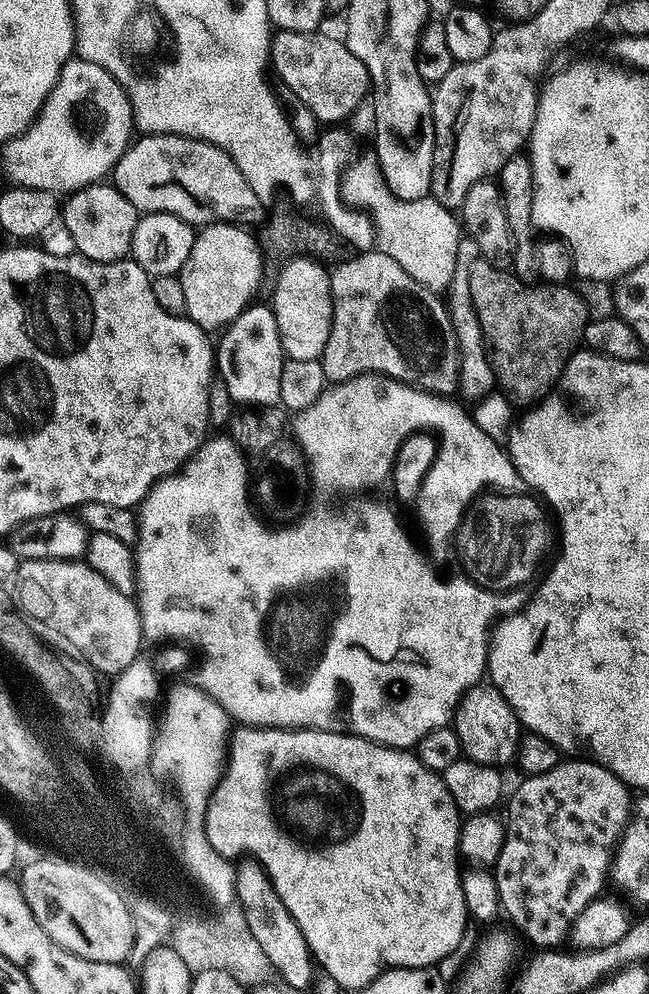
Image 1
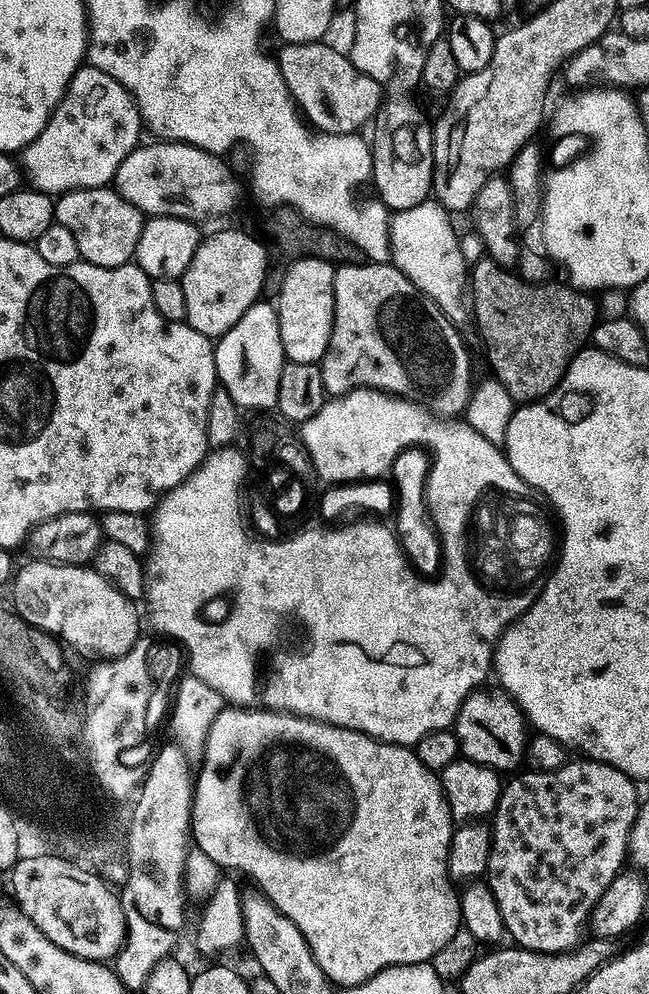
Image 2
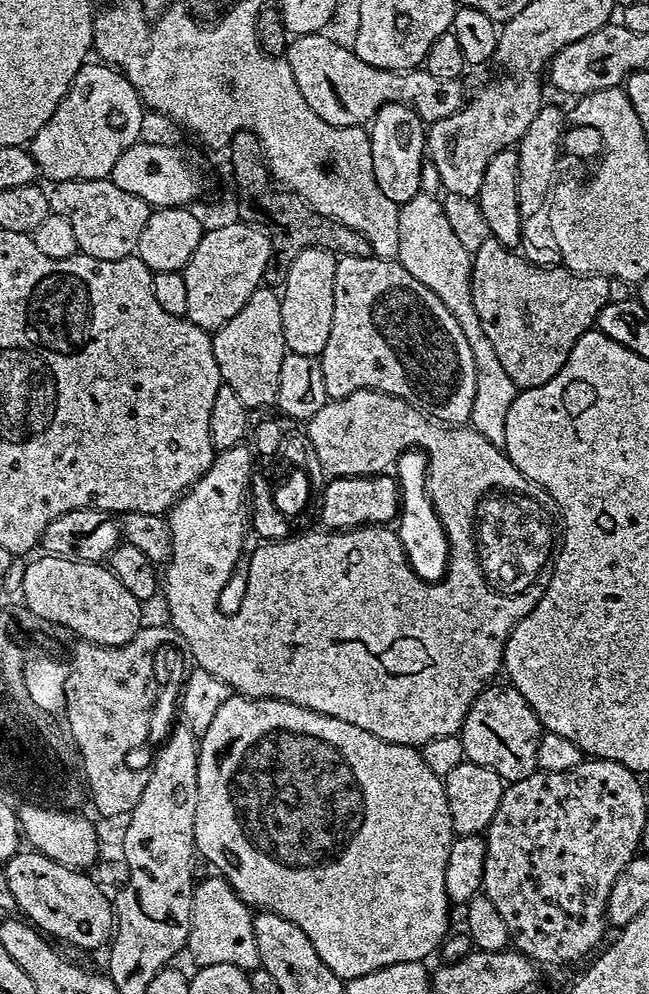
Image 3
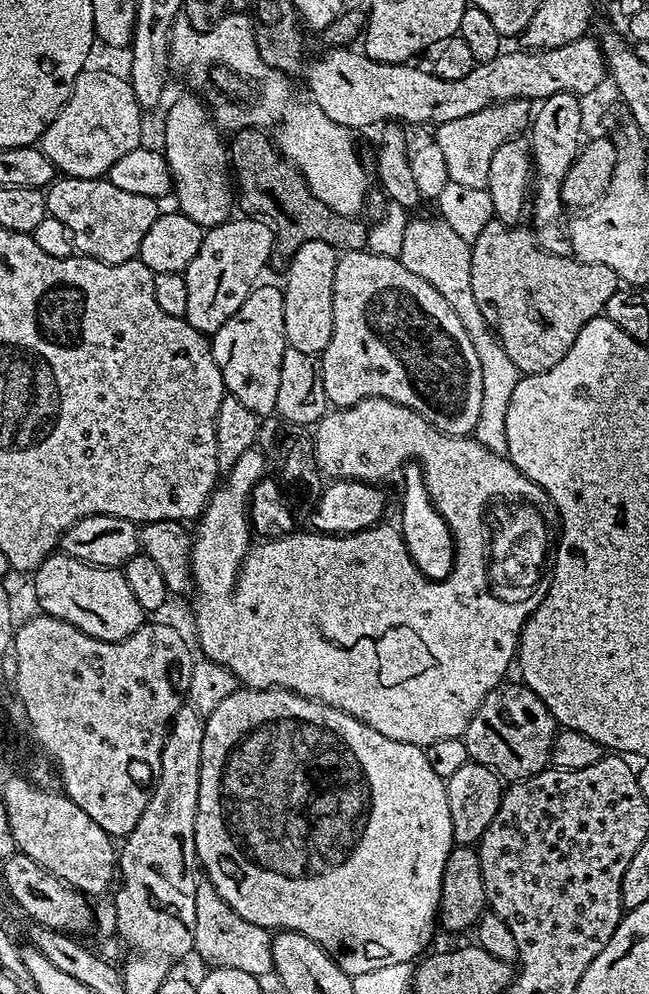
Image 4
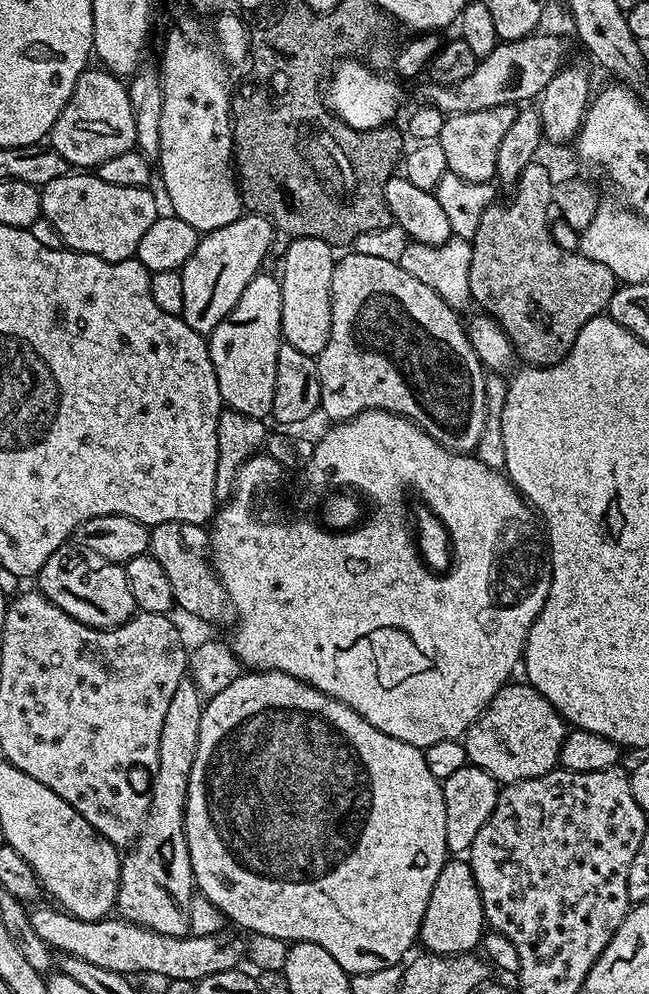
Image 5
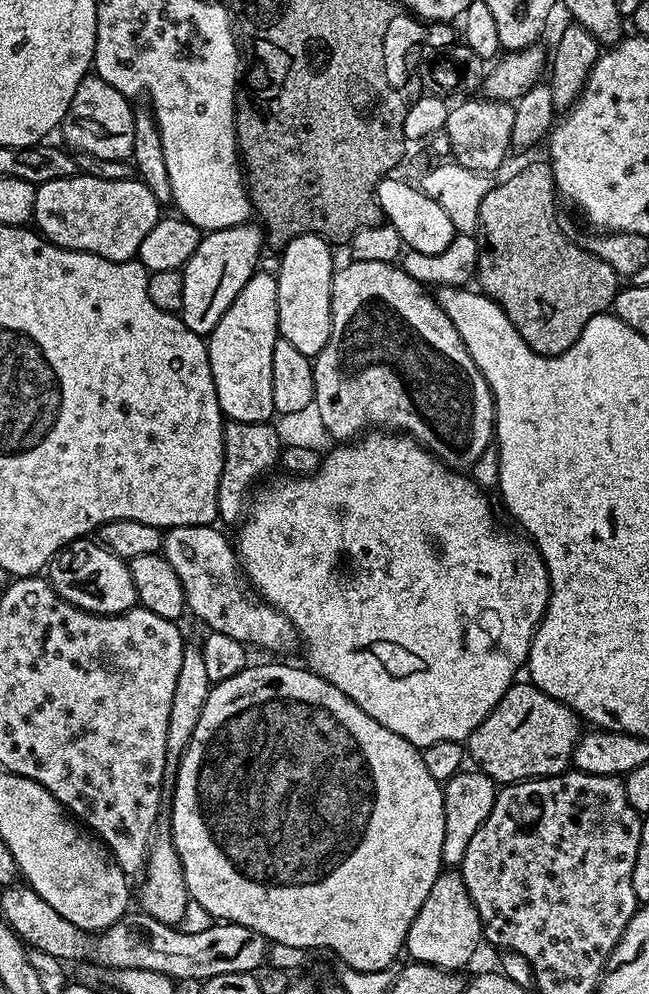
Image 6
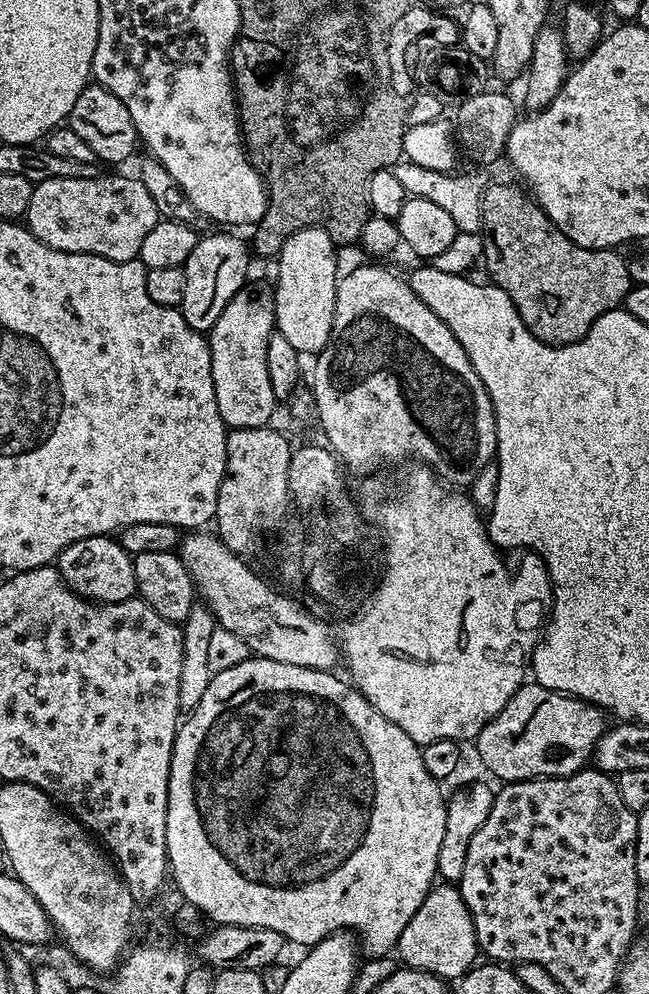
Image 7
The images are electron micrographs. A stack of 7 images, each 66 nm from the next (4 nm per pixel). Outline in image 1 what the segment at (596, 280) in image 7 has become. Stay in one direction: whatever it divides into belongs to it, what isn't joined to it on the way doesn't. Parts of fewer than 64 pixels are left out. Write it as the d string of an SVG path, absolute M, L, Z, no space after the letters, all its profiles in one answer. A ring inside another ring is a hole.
M477 258L470 266L470 298L474 298L474 310L484 335L484 348L488 352L488 361L496 375L499 391L513 406L532 406L555 389L572 353L581 347L590 313L587 302L569 286L540 282L535 288L532 284L523 284L512 274L511 271L495 268L490 262Z

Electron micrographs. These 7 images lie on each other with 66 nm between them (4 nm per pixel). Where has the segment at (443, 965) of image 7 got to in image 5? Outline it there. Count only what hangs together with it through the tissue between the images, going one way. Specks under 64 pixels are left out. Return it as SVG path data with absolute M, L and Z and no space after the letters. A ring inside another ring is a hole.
M449 858L444 861L438 878L434 881L434 890L430 890L430 902L426 904L426 914L420 927L421 945L425 944L429 953L438 956L462 956L473 951L481 943L486 931L484 907L474 882L472 868L467 859Z

